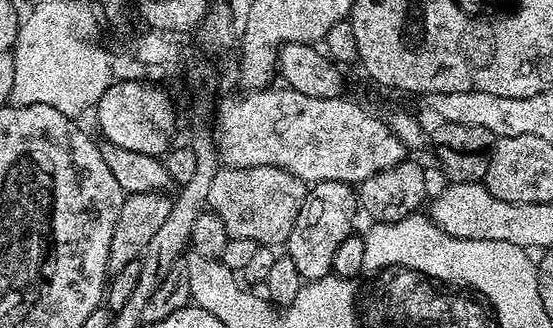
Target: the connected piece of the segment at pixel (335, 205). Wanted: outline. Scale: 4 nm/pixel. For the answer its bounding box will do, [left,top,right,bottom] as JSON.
[287,182,359,282]

